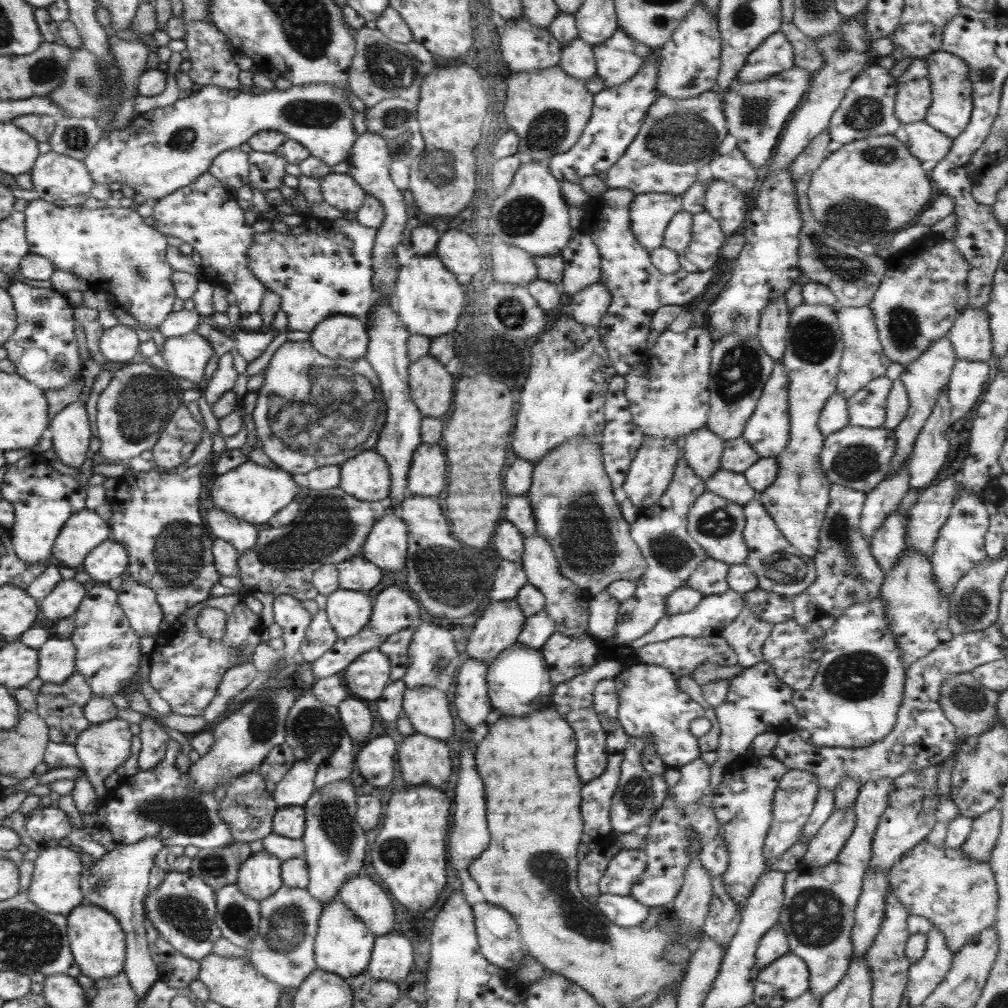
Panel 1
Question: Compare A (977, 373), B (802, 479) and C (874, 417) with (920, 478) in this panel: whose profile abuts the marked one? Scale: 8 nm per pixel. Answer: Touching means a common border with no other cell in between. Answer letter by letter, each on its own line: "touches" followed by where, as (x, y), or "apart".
A: touches (948, 403)
B: apart
C: apart

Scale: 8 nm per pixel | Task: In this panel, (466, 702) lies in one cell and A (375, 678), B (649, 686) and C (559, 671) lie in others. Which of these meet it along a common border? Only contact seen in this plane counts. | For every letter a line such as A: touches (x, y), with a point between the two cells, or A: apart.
A: apart
B: apart
C: apart

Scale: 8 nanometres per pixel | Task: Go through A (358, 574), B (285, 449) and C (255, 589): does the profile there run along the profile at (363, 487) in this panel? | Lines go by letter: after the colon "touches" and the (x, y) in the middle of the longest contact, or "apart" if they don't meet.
A: apart
B: touches (355, 454)
C: touches (359, 499)

